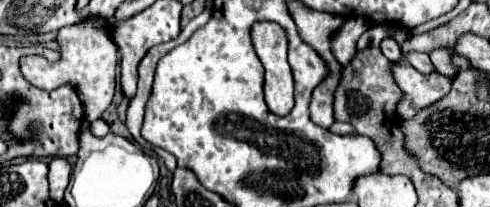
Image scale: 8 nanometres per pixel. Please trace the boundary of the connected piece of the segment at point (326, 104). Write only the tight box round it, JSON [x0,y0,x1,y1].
[310,62,340,128]

